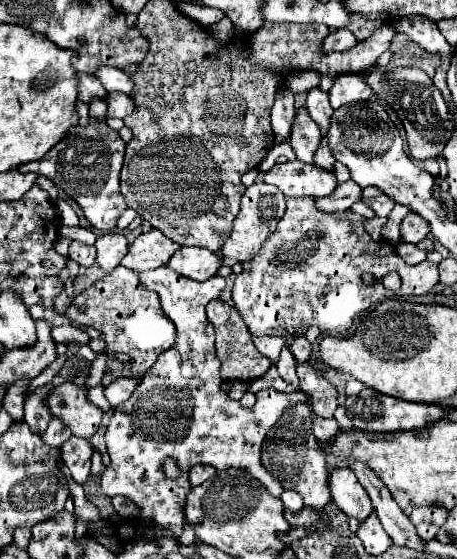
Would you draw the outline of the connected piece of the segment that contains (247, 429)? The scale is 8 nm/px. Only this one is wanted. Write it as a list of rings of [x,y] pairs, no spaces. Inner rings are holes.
[[[159,267],[139,273],[139,279],[159,295],[161,309],[177,327],[177,337],[173,347],[163,351],[145,373],[133,395],[115,409],[105,431],[111,463],[101,475],[101,489],[105,495],[125,495],[139,507],[139,519],[129,525],[127,539],[149,537],[151,523],[159,523],[179,537],[183,533],[183,503],[191,491],[189,469],[197,463],[211,463],[215,469],[247,469],[273,497],[283,493],[279,481],[261,465],[261,443],[285,409],[307,403],[307,395],[303,391],[281,393],[274,388],[263,389],[257,393],[257,403],[245,409],[221,389],[221,367],[213,345],[215,329],[207,321],[205,307],[225,289],[223,277],[191,281],[179,277],[173,269]],[[167,457],[175,459],[181,471],[177,479],[169,479],[163,471]]]

